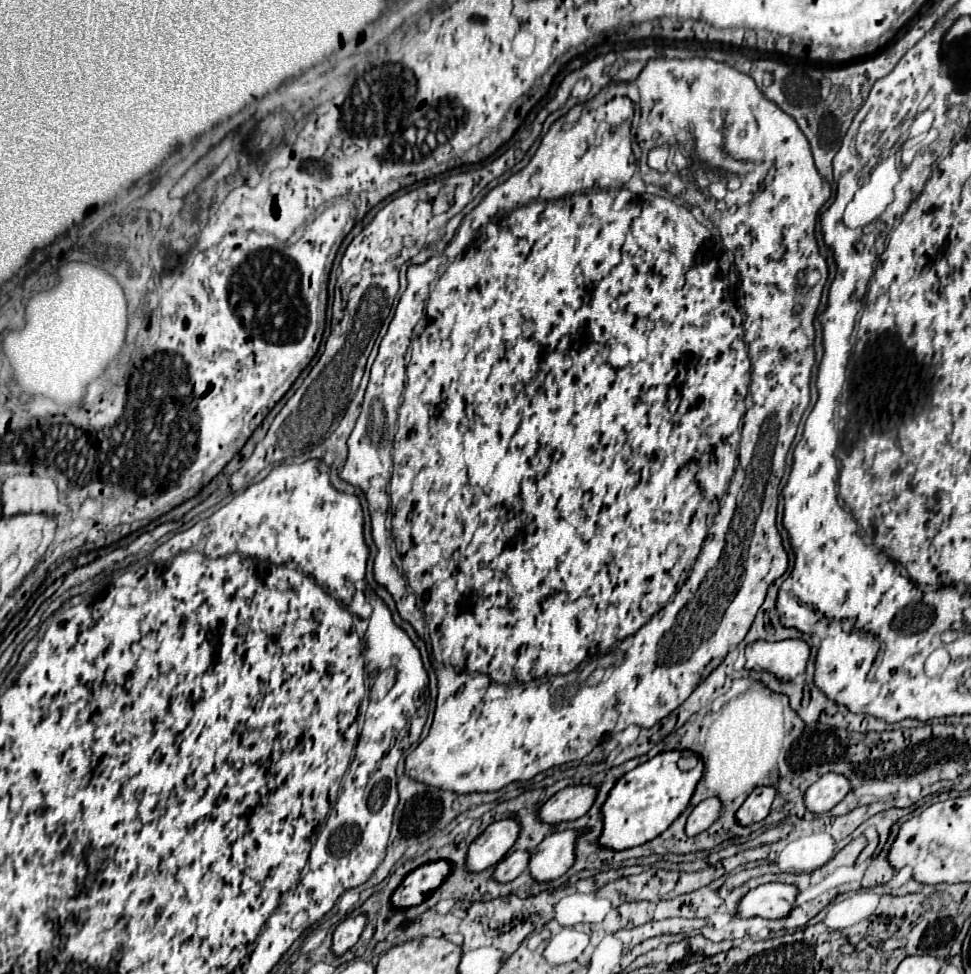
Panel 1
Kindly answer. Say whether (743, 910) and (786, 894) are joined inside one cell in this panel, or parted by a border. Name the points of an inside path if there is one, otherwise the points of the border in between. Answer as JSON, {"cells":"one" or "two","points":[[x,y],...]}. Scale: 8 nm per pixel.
{"cells":"one","points":[[755,900]]}

